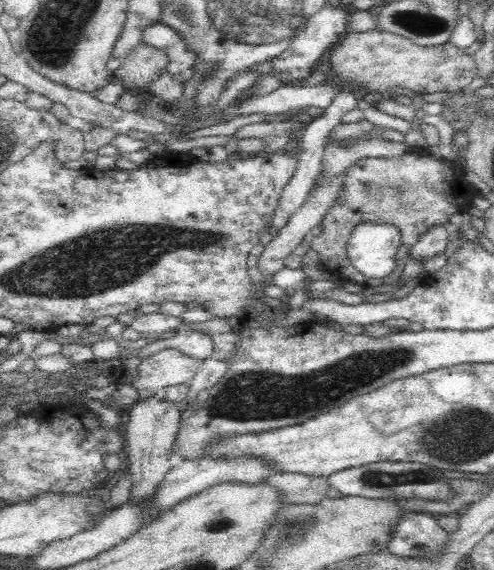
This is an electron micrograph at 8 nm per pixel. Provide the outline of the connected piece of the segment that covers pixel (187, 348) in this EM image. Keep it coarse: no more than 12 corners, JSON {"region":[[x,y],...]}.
{"region":[[183,318],[175,337],[159,338],[127,354],[142,359],[174,347],[201,361],[212,357],[209,334],[195,331]]}

